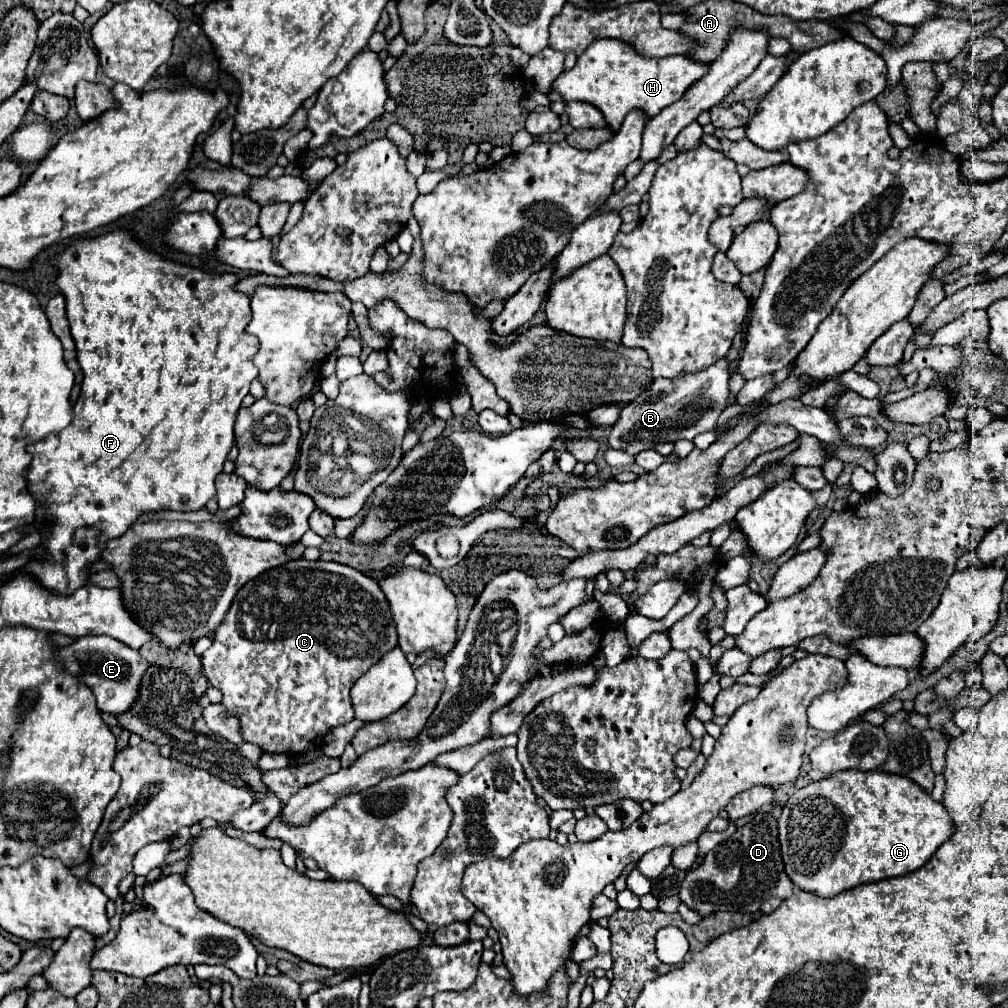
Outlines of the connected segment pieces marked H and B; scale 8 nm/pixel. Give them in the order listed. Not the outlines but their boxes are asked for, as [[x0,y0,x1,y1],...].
[[553,41,709,131],[609,359,729,455]]

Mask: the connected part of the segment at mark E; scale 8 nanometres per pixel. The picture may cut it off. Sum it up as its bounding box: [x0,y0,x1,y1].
[57,635,149,715]

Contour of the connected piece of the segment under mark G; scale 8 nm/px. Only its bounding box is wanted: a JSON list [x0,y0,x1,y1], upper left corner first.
[777,771,955,897]

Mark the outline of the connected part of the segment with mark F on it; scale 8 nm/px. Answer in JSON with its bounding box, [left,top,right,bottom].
[21,231,259,595]

